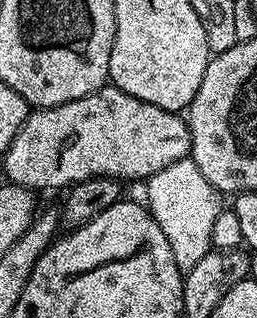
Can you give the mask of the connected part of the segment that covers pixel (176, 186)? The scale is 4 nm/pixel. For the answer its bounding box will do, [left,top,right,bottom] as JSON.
[144,158,224,274]

